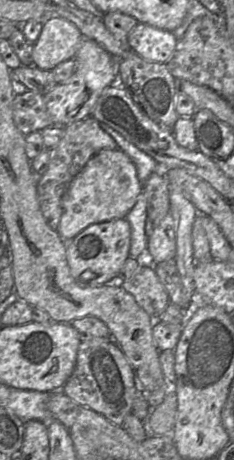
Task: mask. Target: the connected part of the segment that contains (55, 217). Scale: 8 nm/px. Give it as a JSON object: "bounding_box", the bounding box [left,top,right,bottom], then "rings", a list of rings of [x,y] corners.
{"bounding_box":[37,115,119,231],"rings":[[[91,115],[65,126],[64,131],[62,139],[50,150],[48,169],[37,183],[37,195],[42,214],[54,231],[57,231],[62,215],[62,197],[73,178],[100,150],[119,148],[116,141],[103,130],[100,122]]]}

